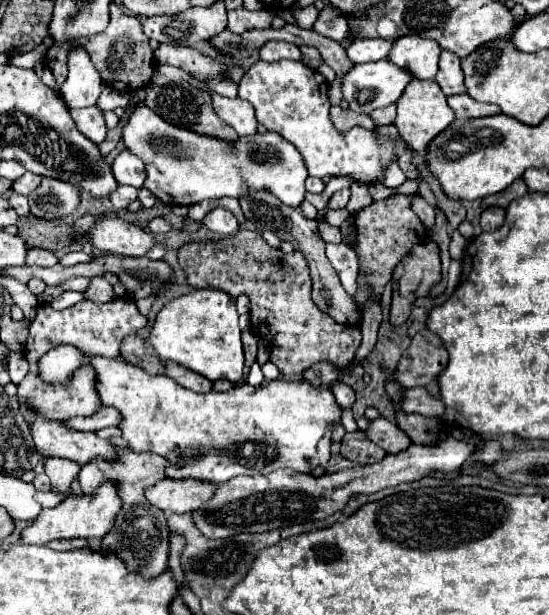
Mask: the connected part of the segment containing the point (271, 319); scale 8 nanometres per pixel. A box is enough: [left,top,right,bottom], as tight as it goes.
[178,230,362,377]

